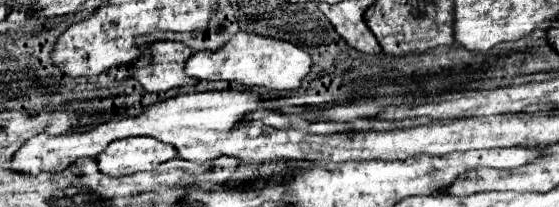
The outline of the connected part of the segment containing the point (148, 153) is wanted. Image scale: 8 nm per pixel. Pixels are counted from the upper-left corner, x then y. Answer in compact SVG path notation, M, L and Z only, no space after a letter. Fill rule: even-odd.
M125 138L107 146L105 154L97 156L97 164L103 174L119 178L141 170L155 170L161 162L173 160L175 156L177 150L173 146L165 146L155 138Z

